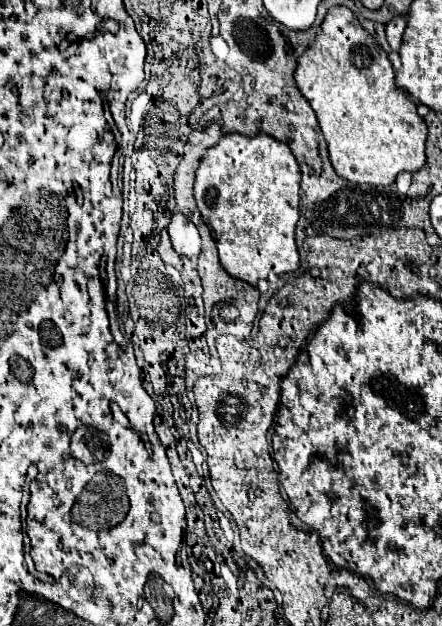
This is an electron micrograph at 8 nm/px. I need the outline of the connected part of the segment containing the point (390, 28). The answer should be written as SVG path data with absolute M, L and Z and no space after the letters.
M396 16L386 24L386 40L388 40L388 44L394 52L398 52L398 48L400 48L404 28L406 28L406 18L404 16Z

